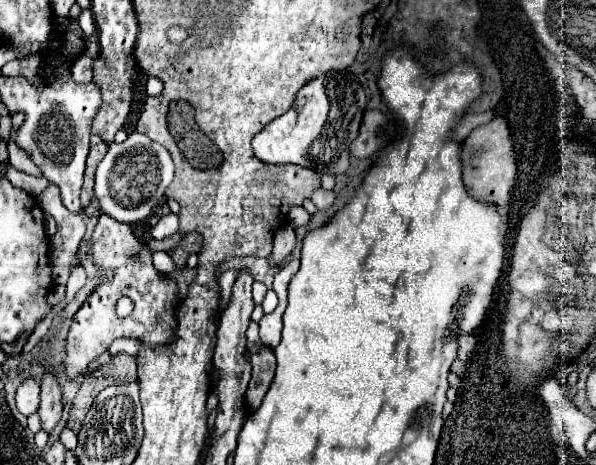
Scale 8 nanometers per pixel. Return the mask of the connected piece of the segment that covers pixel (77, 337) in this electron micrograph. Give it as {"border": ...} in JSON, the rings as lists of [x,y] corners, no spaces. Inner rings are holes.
{"border":[[[105,214],[91,238],[93,266],[101,274],[101,284],[91,292],[83,306],[75,312],[67,340],[65,340],[65,374],[69,380],[77,380],[87,372],[89,364],[101,354],[109,352],[117,338],[139,338],[143,346],[161,348],[175,340],[177,330],[177,308],[179,308],[179,288],[177,280],[163,276],[153,268],[151,250],[133,236],[129,224],[121,224]],[[121,296],[129,296],[135,302],[135,310],[127,320],[117,320],[115,302]]]}

